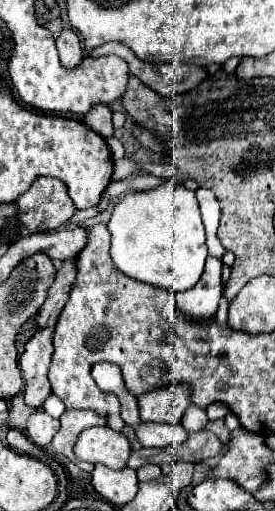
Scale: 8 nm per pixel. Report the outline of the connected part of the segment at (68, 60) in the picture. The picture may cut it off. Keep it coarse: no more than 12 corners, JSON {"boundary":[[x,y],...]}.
{"boundary":[[62,30],[56,38],[64,68],[82,64],[84,52],[74,30]]}

